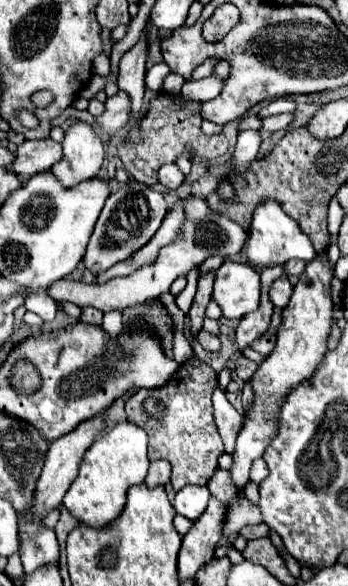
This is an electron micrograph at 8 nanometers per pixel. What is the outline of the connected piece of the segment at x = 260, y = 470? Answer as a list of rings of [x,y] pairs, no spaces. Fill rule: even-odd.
[[[255,459],[253,461],[251,471],[250,471],[250,480],[255,483],[263,481],[269,474],[268,466],[265,465],[263,459]]]

